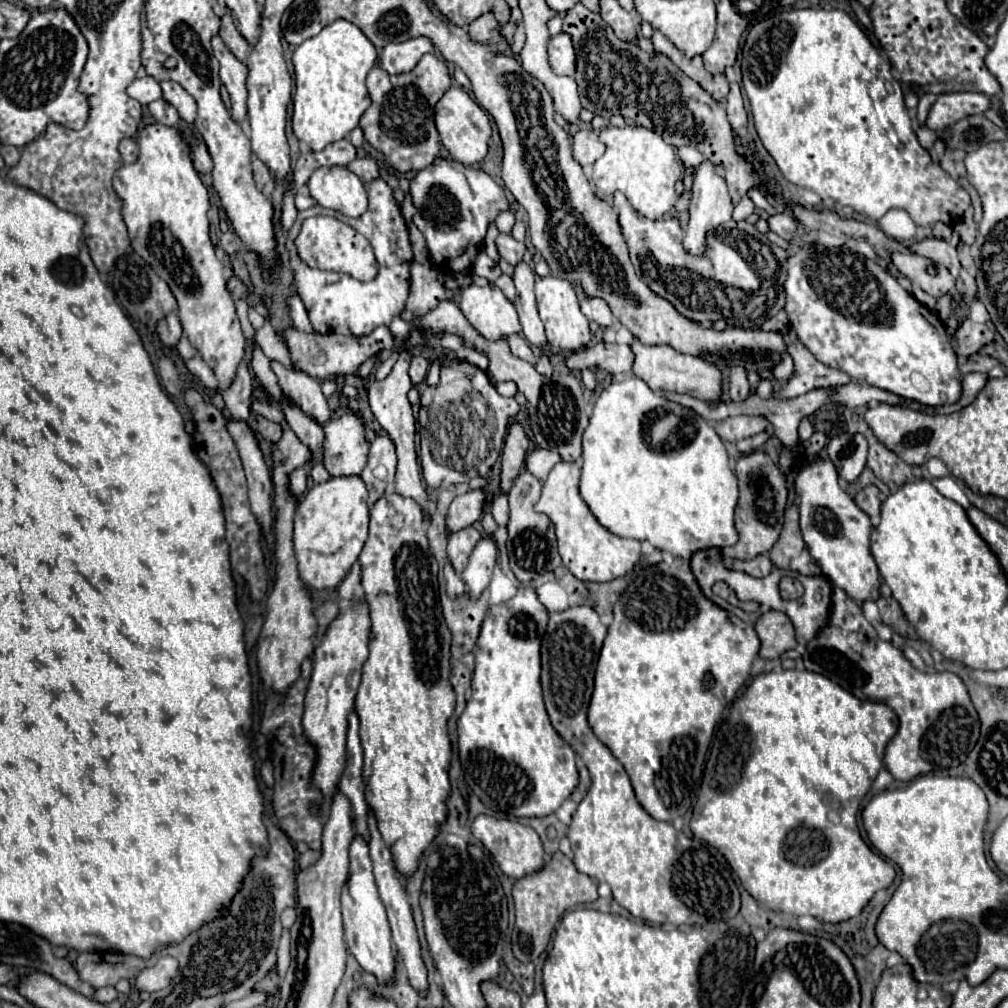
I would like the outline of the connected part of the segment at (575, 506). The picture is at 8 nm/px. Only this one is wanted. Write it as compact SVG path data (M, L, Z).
M561 461L557 463L547 481L543 483L541 499L537 501L535 509L545 513L551 523L555 525L557 541L559 541L559 555L563 565L581 581L613 581L623 577L627 571L635 567L641 557L641 543L637 539L623 539L607 531L597 517L589 511L587 503L579 495L579 475L581 475L581 461Z

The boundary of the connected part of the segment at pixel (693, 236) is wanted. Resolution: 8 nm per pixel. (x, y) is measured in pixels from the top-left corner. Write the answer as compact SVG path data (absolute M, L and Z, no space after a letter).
M705 161L697 167L695 173L695 181L693 181L693 197L691 197L691 205L689 205L689 225L685 229L685 237L683 237L683 247L685 251L689 251L691 255L703 255L707 251L707 235L717 229L719 225L731 221L731 211L733 211L733 203L727 191L725 181L713 173L713 163Z

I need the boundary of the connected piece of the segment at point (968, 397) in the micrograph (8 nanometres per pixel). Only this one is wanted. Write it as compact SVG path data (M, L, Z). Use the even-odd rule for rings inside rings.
M969 373L969 375L965 375L963 377L963 395L961 395L961 399L955 405L937 407L937 409L941 409L941 413L953 413L953 411L959 411L959 409L971 405L975 401L977 393L985 387L987 379L989 379L987 373Z

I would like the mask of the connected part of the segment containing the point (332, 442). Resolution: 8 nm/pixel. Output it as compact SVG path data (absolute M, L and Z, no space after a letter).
M337 407L331 411L331 417L321 423L323 433L325 433L325 441L323 441L323 465L325 469L333 475L359 475L363 471L363 467L367 465L367 455L369 455L369 443L365 439L365 431L367 431L367 423L365 419L349 409L349 407Z

